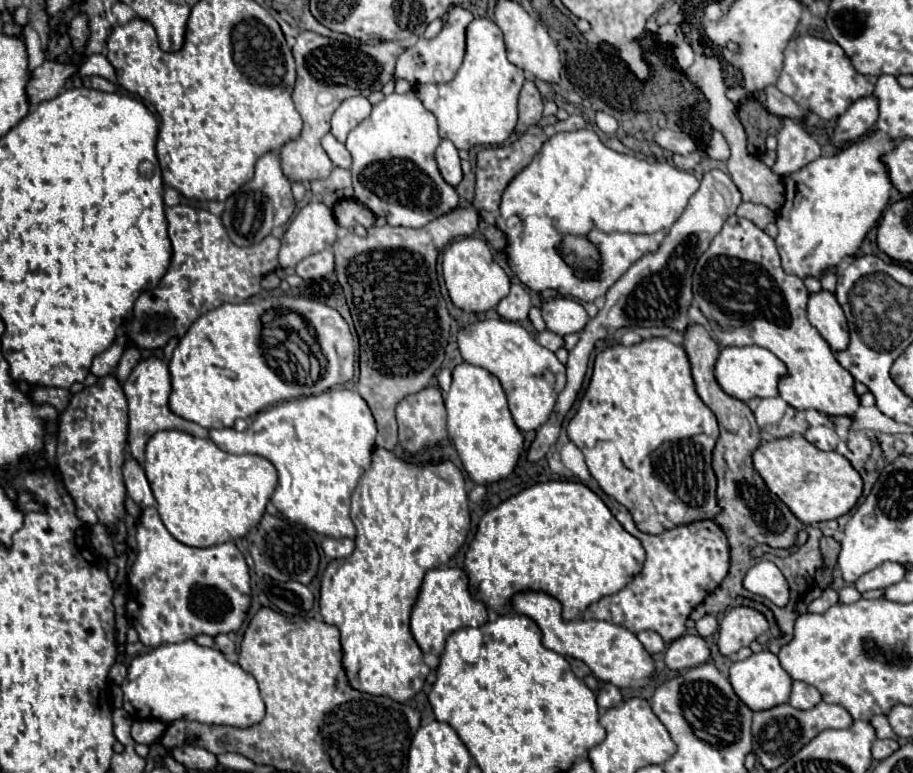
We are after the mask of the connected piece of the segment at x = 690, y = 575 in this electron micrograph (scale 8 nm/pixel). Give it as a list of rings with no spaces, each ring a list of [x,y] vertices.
[[[621,508],[615,518],[629,534],[641,540],[646,552],[643,570],[617,594],[605,596],[599,602],[591,604],[585,610],[583,618],[619,624],[633,634],[641,630],[655,630],[669,644],[671,640],[677,640],[685,634],[685,620],[689,618],[691,610],[699,606],[705,596],[711,594],[725,578],[730,567],[727,536],[713,520],[677,526],[663,534],[651,536],[637,530],[631,514],[625,508]]]

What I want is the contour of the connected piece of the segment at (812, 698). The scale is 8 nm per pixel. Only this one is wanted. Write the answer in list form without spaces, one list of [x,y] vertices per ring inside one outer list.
[[[793,682],[793,692],[791,692],[791,698],[789,698],[789,704],[793,708],[799,708],[799,710],[809,710],[813,708],[815,704],[821,702],[821,694],[817,688],[805,684],[805,682]]]

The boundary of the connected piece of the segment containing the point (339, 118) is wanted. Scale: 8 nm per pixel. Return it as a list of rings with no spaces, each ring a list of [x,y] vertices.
[[[353,96],[347,98],[333,114],[331,120],[331,134],[339,140],[345,142],[347,134],[367,116],[371,114],[371,102],[365,96]]]

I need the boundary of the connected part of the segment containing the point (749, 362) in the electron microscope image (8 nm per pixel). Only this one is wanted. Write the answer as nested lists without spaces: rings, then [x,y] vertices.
[[[743,346],[743,348],[723,348],[719,360],[715,364],[715,378],[719,386],[733,398],[741,402],[749,402],[751,398],[771,398],[779,396],[779,382],[787,374],[787,366],[769,350],[759,346]]]

